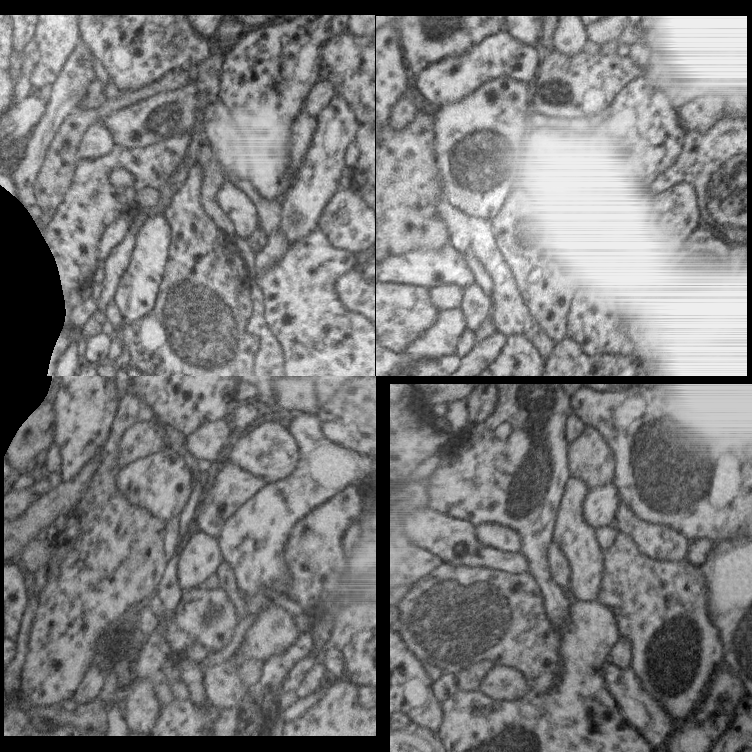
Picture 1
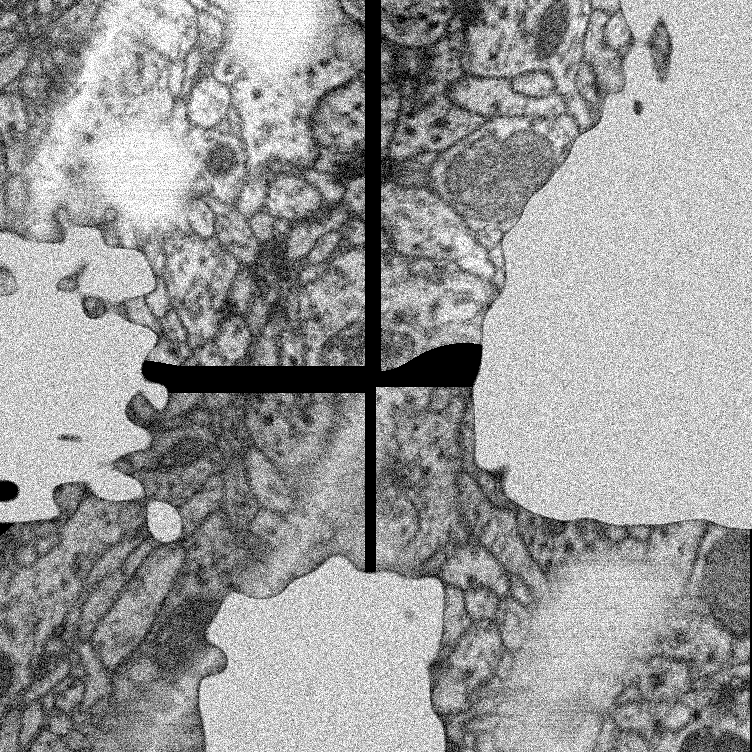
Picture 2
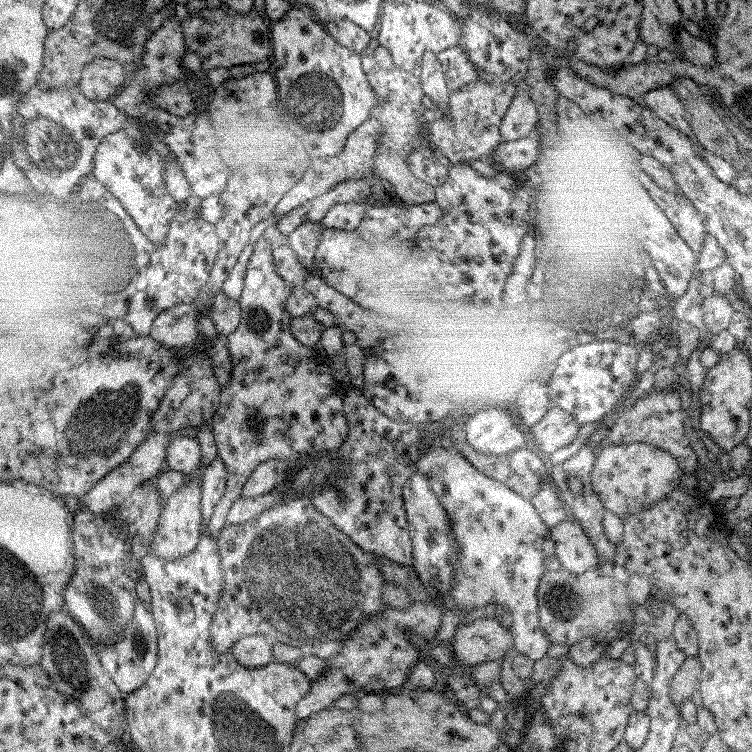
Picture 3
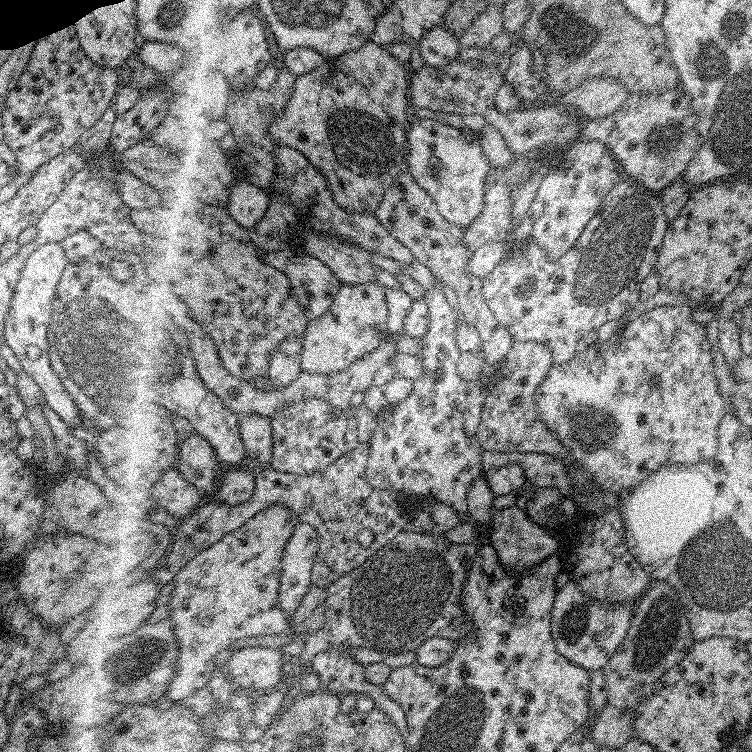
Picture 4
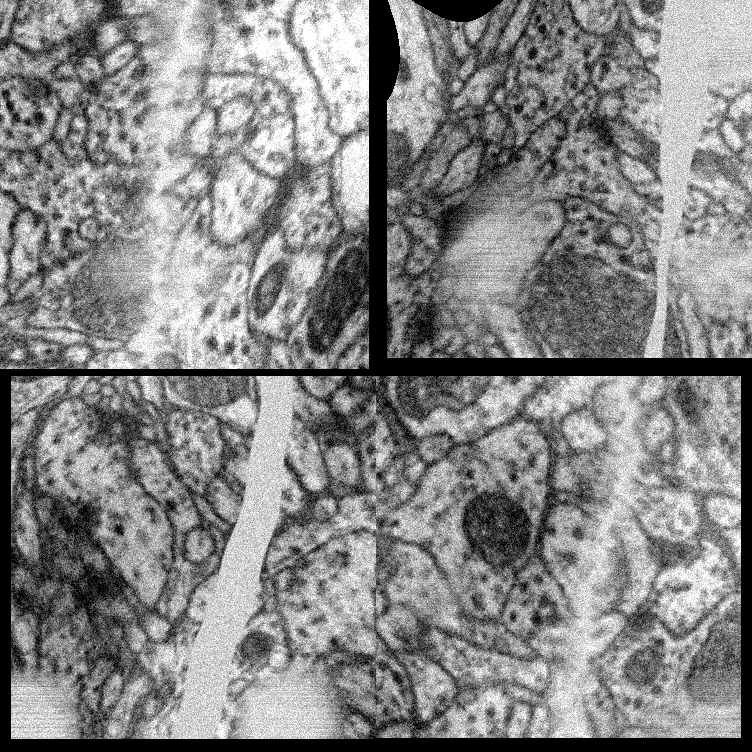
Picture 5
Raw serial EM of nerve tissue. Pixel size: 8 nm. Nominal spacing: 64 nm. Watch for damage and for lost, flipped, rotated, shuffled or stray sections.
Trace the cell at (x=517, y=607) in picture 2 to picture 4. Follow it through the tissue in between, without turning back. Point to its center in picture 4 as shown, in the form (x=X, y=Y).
(x=399, y=303)

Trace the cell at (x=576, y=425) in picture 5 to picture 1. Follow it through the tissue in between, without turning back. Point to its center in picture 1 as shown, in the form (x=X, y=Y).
(x=569, y=37)

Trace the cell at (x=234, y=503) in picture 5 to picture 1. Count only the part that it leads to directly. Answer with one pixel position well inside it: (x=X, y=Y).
(x=209, y=439)

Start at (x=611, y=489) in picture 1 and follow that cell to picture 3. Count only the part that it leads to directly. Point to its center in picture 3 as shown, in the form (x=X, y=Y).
(x=184, y=454)

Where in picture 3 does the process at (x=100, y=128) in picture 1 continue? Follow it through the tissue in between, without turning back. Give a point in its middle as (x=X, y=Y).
(x=664, y=103)

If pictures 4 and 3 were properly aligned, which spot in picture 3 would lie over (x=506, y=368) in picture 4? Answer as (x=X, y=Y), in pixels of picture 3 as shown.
(x=198, y=329)

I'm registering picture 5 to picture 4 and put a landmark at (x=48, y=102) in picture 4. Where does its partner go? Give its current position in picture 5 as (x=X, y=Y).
(x=542, y=65)

